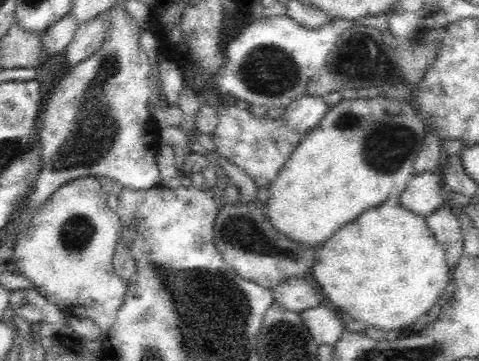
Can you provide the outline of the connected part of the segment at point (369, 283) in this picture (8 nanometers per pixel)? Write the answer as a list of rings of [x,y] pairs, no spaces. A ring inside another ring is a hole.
[[[386,203],[369,209],[357,220],[338,229],[324,245],[320,245],[320,249],[316,249],[316,261],[311,268],[322,293],[338,311],[364,323],[366,327],[385,332],[409,329],[419,321],[439,302],[451,278],[445,249],[430,231],[426,218],[404,209],[399,203]]]

